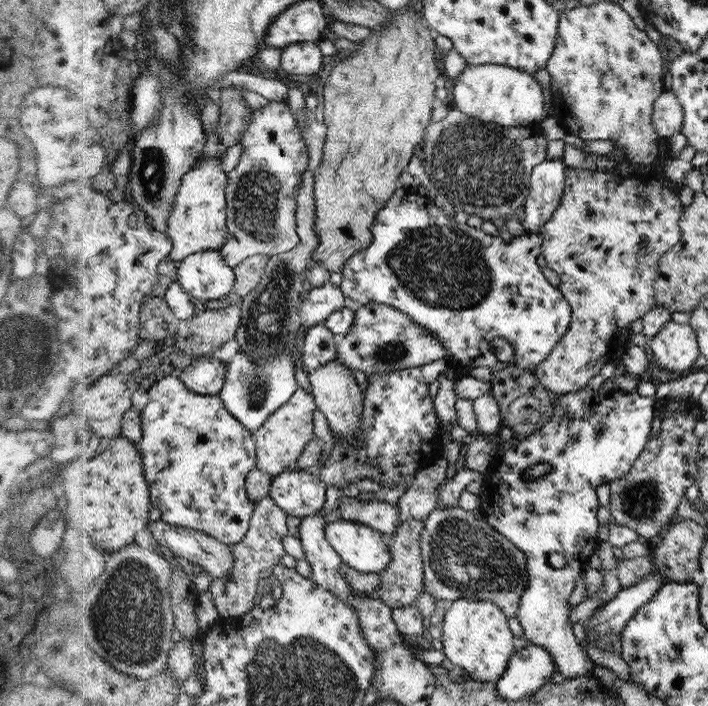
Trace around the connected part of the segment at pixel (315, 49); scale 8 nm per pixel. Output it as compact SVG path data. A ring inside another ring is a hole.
M318 42L291 44L283 52L282 73L306 74L316 76L321 72L328 59L322 54Z

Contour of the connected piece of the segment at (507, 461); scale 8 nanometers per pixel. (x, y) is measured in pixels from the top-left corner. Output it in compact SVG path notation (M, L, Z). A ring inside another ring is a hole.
M586 386L580 391L559 395L553 403L554 415L536 433L526 437L513 436L508 443L502 443L499 433L492 435L495 460L481 477L483 485L478 495L479 509L491 526L525 553L529 576L526 589L520 596L520 607L515 619L521 624L528 644L550 651L558 673L565 679L592 675L596 669L593 660L580 648L576 636L570 630L572 624L568 622L572 610L569 606L570 593L576 588L576 578L582 574L584 562L588 562L588 558L598 550L600 542L596 488L626 476L633 468L634 462L649 442L659 403L655 396L641 396L636 390L624 391L614 387L605 389L603 386L594 390ZM540 462L550 466L548 473L540 477L524 475L530 466ZM552 552L564 556L566 563L562 568L551 568L548 555Z

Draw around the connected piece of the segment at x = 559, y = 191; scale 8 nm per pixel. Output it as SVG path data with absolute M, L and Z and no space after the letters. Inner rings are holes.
M548 159L538 164L532 171L528 195L525 199L523 227L527 234L539 234L541 227L553 216L553 212L561 205L565 191L567 166L562 159Z

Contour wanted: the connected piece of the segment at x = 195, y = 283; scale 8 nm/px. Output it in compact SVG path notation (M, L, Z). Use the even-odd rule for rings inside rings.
M206 250L198 255L190 256L186 261L178 264L178 280L184 290L191 294L200 304L210 300L218 300L228 296L236 286L236 270L229 266L229 262L221 254L221 250Z

